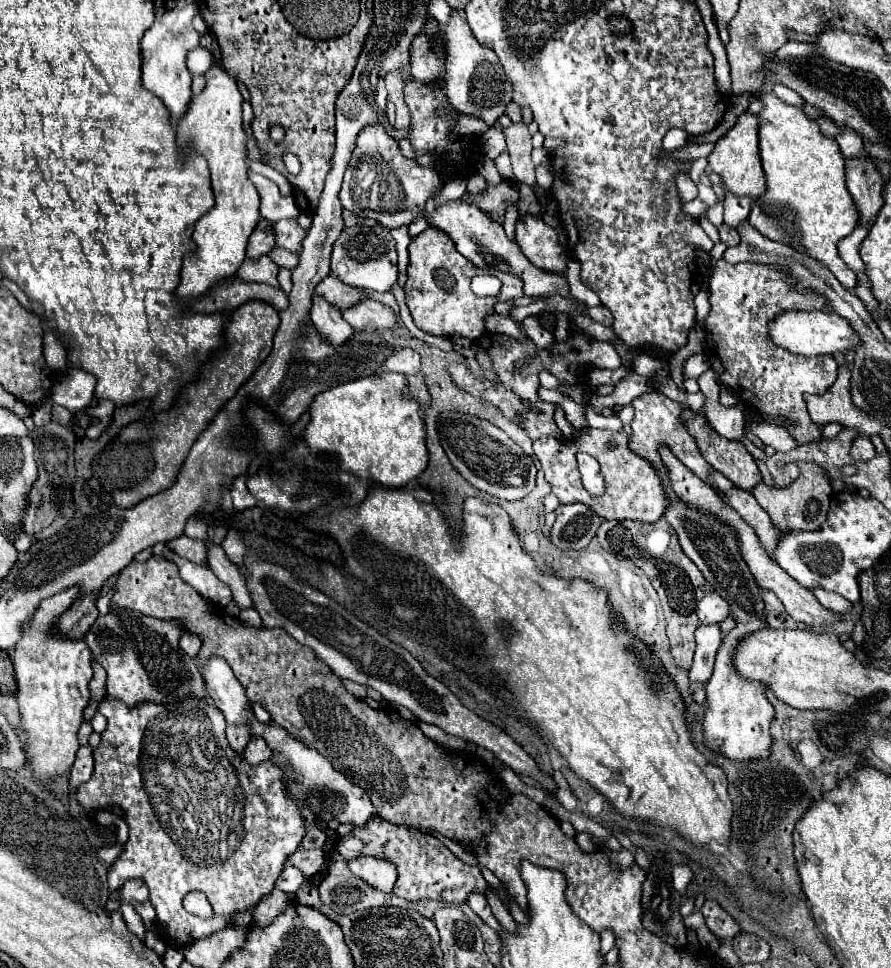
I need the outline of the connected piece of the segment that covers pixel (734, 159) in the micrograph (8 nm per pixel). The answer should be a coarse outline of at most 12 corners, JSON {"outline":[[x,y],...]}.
{"outline":[[744,112],[716,142],[708,166],[728,192],[766,190],[756,114]]}

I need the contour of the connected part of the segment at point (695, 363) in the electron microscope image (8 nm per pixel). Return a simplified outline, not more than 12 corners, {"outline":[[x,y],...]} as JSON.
{"outline":[[704,354],[684,362],[684,378],[698,378],[708,370]]}

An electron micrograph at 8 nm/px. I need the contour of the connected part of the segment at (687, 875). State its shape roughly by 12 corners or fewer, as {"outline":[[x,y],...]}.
{"outline":[[678,864],[672,870],[672,884],[678,892],[686,892],[692,880],[692,868]]}

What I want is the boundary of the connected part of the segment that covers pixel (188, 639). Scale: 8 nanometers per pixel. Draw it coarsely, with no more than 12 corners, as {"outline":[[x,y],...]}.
{"outline":[[188,634],[180,638],[180,648],[196,656],[202,638]]}

